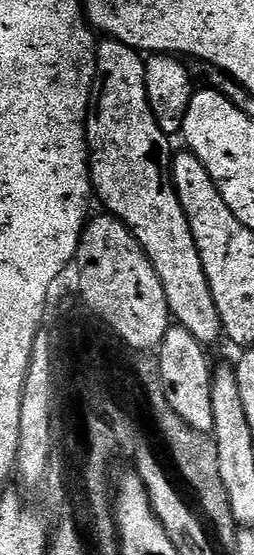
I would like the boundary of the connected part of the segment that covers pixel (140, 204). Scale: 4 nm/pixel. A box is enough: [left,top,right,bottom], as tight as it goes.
[86,38,222,346]

